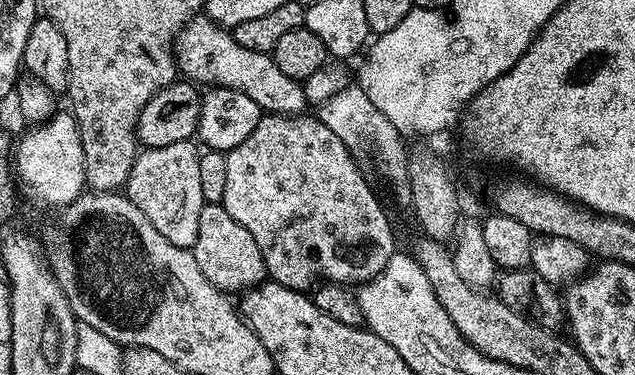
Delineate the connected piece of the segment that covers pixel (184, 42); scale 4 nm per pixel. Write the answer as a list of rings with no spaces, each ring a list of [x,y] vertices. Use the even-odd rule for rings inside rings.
[[[193,17],[184,24],[184,28],[176,34],[174,54],[179,74],[185,80],[197,85],[208,83],[204,85],[238,89],[238,93],[246,93],[246,97],[250,97],[261,112],[269,115],[302,115],[309,106],[303,82],[286,77],[269,52],[243,48],[238,41],[234,41],[231,30],[213,23],[207,17]]]

